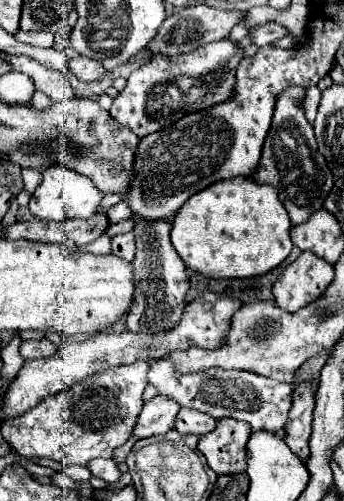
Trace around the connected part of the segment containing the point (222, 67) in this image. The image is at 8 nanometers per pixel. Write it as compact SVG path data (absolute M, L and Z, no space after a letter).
M228 39L208 43L206 47L198 47L178 57L154 55L150 63L142 65L128 77L126 87L118 93L110 107L110 115L114 115L114 119L118 119L124 127L130 127L138 137L146 137L148 133L176 123L188 113L230 101L236 83L236 67L242 57L244 49Z

